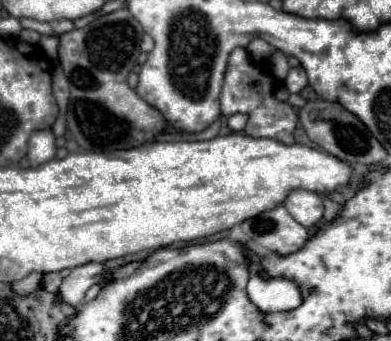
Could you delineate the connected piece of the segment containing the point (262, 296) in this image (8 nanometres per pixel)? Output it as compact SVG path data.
M248 248L246 256L250 260L248 264L248 298L252 300L252 304L264 312L288 312L294 310L302 304L302 292L298 288L298 284L294 284L292 280L286 278L268 278L262 272L262 256Z

